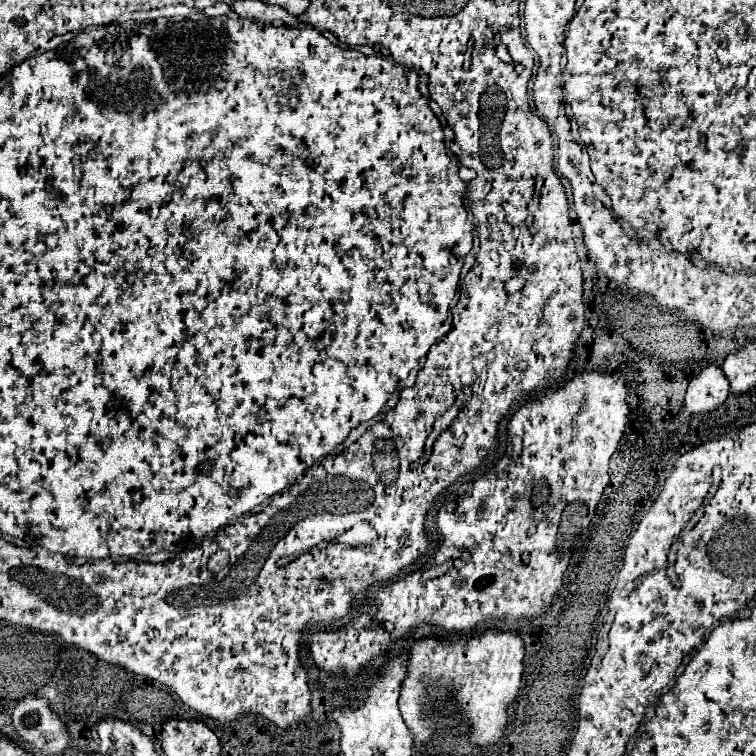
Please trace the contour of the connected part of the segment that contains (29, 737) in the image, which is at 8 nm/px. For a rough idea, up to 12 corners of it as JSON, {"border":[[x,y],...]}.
{"border":[[45,698],[13,708],[21,740],[55,754],[71,744],[67,726]]}

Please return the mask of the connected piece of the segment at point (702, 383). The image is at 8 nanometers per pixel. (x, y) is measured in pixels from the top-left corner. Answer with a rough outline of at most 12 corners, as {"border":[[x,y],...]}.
{"border":[[709,364],[689,382],[685,410],[711,412],[725,402],[729,380]]}

